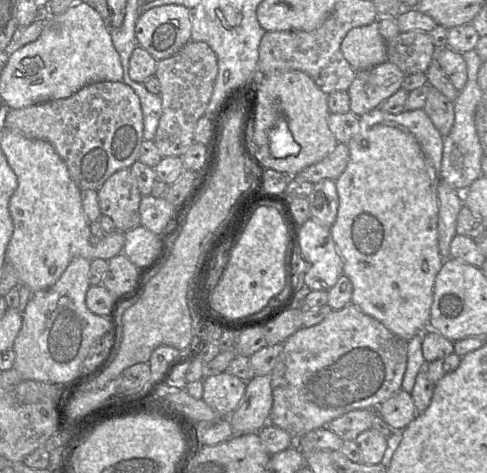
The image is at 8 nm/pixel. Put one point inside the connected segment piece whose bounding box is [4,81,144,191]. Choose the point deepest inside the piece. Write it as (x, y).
(97, 131)

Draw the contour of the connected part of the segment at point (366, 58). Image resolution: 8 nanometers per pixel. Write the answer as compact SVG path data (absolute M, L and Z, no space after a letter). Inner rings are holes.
M378 20L351 29L344 37L341 51L356 71L373 68L387 60L387 41L379 31Z

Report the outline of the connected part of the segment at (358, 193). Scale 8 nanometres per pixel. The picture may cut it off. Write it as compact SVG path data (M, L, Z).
M376 108L359 117L358 129L347 146L350 159L345 171L335 181L338 192L338 211L336 220L330 227L330 233L342 258L343 275L348 277L353 285L351 302L362 312L377 319L391 332L408 342L415 335L430 329L429 321L434 299L434 284L445 261L440 254L438 232L438 186L441 182L444 136L436 129L423 109L405 110L400 114L390 114Z

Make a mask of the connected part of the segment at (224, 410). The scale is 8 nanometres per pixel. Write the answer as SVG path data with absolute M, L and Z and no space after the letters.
M223 372L203 379L202 399L220 416L229 417L242 402L247 382Z

